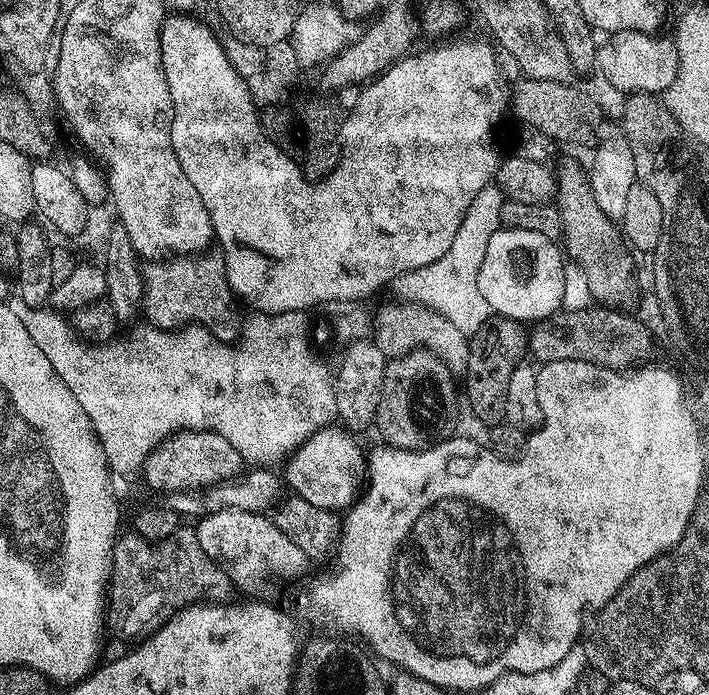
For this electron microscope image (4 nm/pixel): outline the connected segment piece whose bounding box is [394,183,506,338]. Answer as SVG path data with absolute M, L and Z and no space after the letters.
M495 183L488 184L478 190L478 198L470 202L470 210L466 210L466 218L462 218L462 226L458 234L454 234L454 242L450 242L450 250L438 258L438 262L430 262L430 266L422 266L418 270L410 270L394 281L394 289L401 301L420 304L424 308L442 314L442 318L450 318L462 334L471 337L490 319L490 309L486 298L482 298L482 290L478 290L478 270L482 270L482 258L486 258L486 246L490 246L490 238L502 227L500 211L506 197Z

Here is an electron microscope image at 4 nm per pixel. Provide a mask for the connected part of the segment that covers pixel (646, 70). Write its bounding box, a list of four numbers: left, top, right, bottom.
[598,32,678,94]

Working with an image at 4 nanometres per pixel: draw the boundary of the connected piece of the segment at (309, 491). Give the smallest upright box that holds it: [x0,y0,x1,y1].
[286,426,366,510]

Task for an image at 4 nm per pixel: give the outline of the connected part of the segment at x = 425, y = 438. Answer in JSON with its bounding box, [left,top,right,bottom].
[374,346,460,452]

